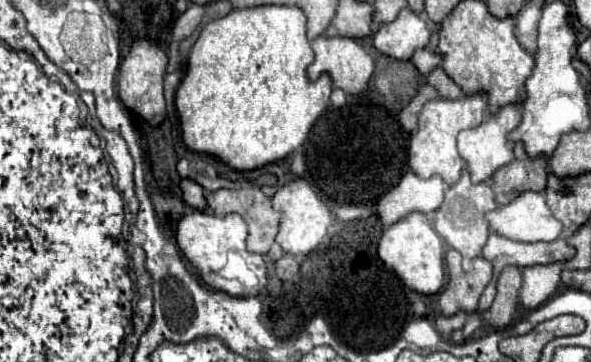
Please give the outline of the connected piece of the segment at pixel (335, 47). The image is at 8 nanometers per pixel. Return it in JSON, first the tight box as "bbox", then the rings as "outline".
{"bbox":[309,35,375,95],"outline":[[[319,35],[317,39],[313,39],[313,51],[315,51],[315,61],[309,67],[309,79],[317,79],[321,73],[329,73],[333,79],[333,87],[339,87],[349,95],[357,95],[367,89],[375,65],[357,39]]]}

